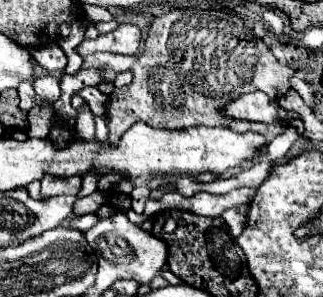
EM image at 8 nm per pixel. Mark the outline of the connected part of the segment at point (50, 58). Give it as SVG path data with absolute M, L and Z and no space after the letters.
M46 45L46 49L30 49L34 53L34 61L42 65L46 71L64 71L66 55L62 49L54 49L54 45Z

